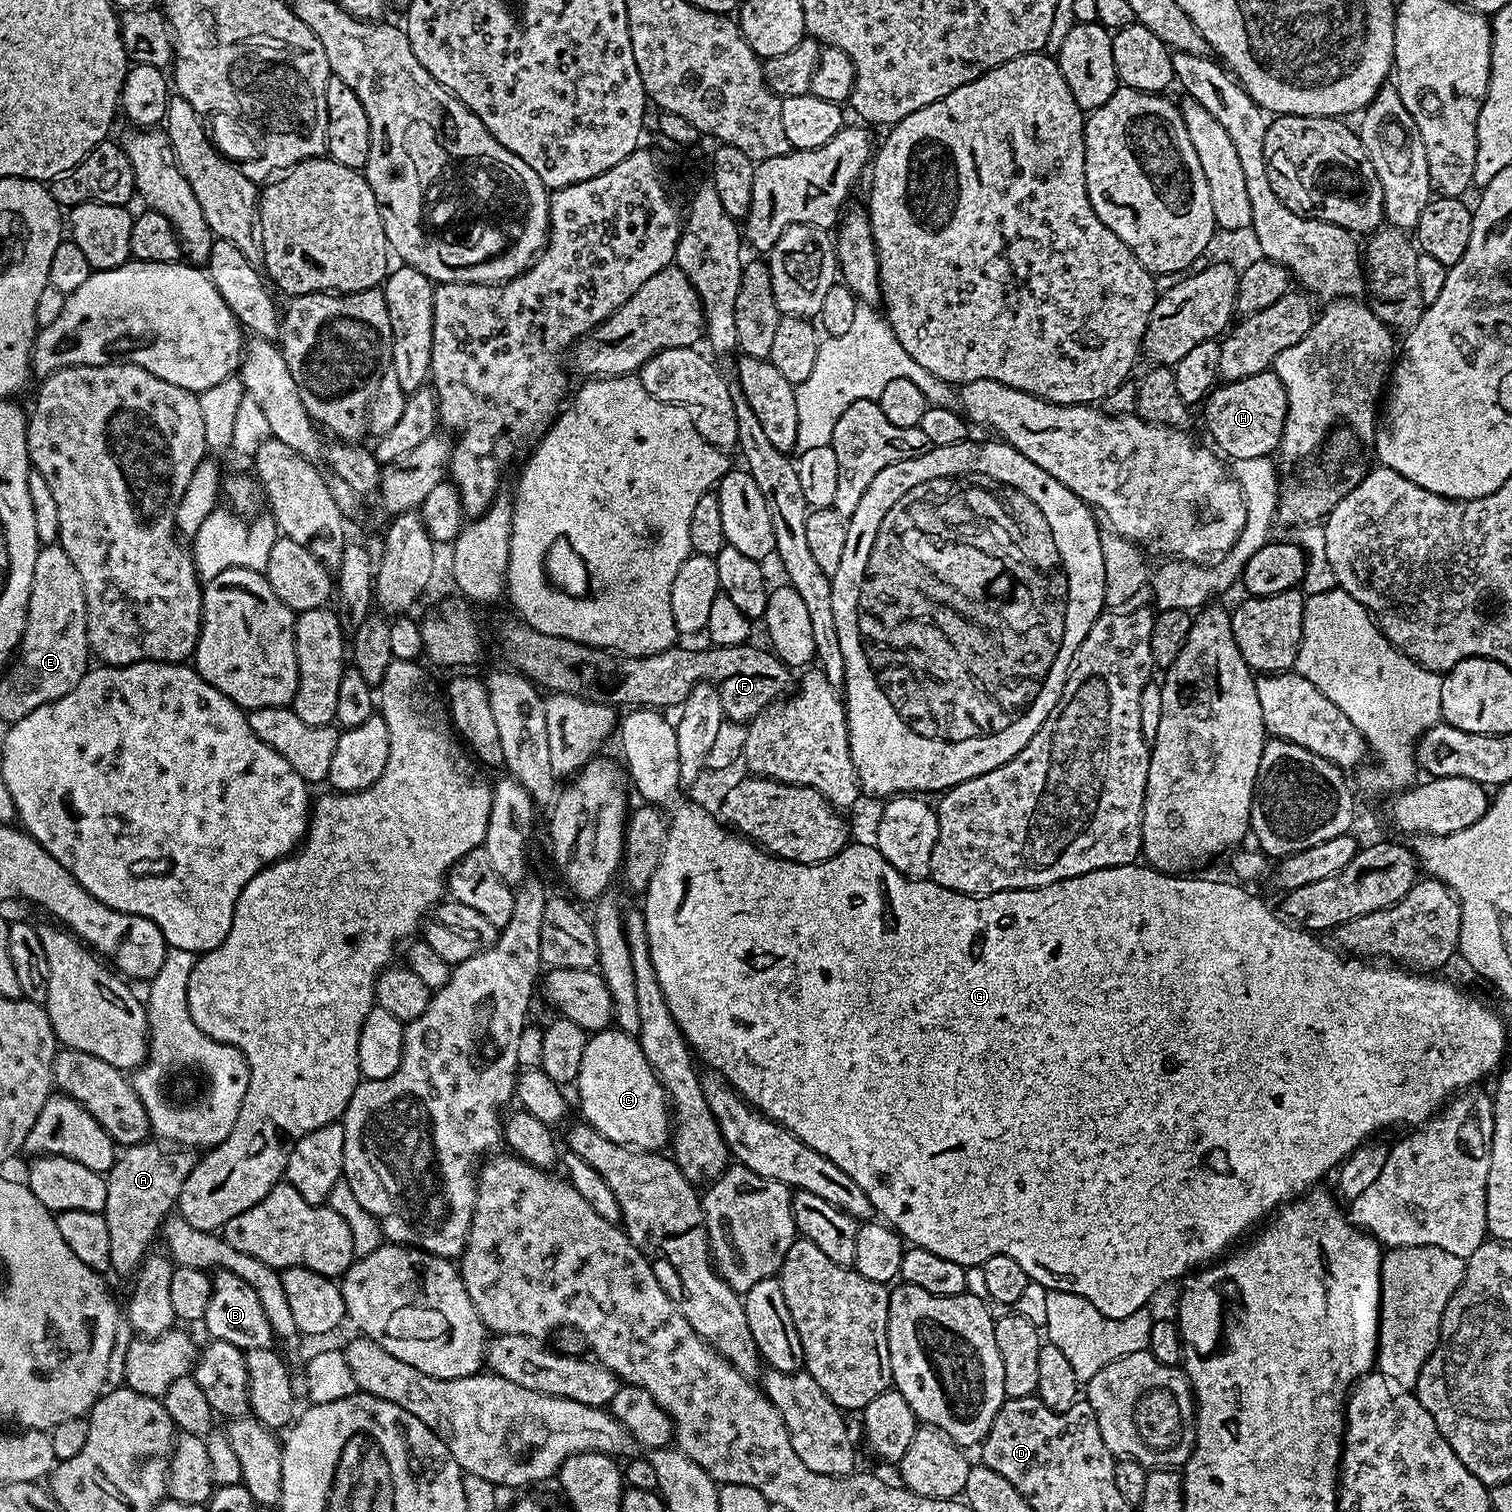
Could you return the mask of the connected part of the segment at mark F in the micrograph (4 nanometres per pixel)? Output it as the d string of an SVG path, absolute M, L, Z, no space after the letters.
M516 618L506 621L500 628L500 648L504 651L505 658L512 663L509 665L514 666L515 671L521 672L541 689L549 688L547 690L549 693L578 696L593 704L611 704L613 706L628 704L624 706L647 706L657 710L668 710L671 704L673 706L683 704L684 699L690 694L690 690L694 690L694 686L707 682L719 687L722 710L725 717L732 722L751 722L768 705L777 703L789 691L790 685L793 683L793 673L788 665L783 664L776 653L767 647L764 647L765 649L755 648L754 644L749 642L725 648L707 646L708 648L702 649L701 652L696 648L673 646L653 656L626 656L607 648L579 644L554 634L542 634Z

